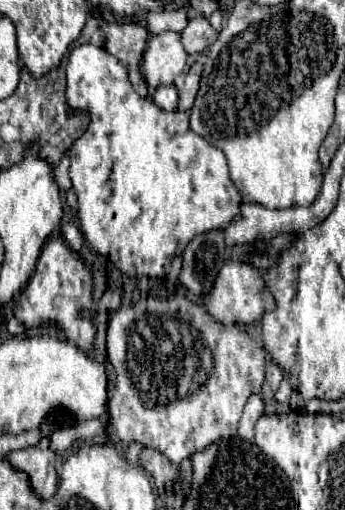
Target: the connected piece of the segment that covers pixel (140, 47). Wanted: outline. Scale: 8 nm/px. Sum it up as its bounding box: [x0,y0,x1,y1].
[80,16,148,96]

